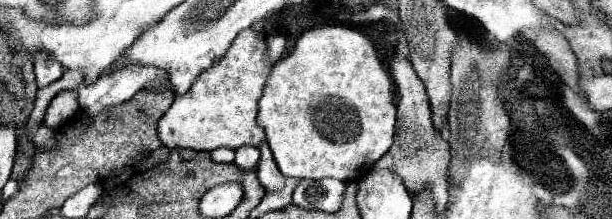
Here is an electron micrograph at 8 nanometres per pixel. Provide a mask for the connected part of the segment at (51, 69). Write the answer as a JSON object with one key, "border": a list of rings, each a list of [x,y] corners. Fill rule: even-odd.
{"border":[[[35,53],[33,67],[35,67],[37,87],[45,87],[45,85],[57,81],[65,71],[65,67],[59,61],[55,61],[55,59],[51,59],[51,57],[43,55],[43,53]]]}

